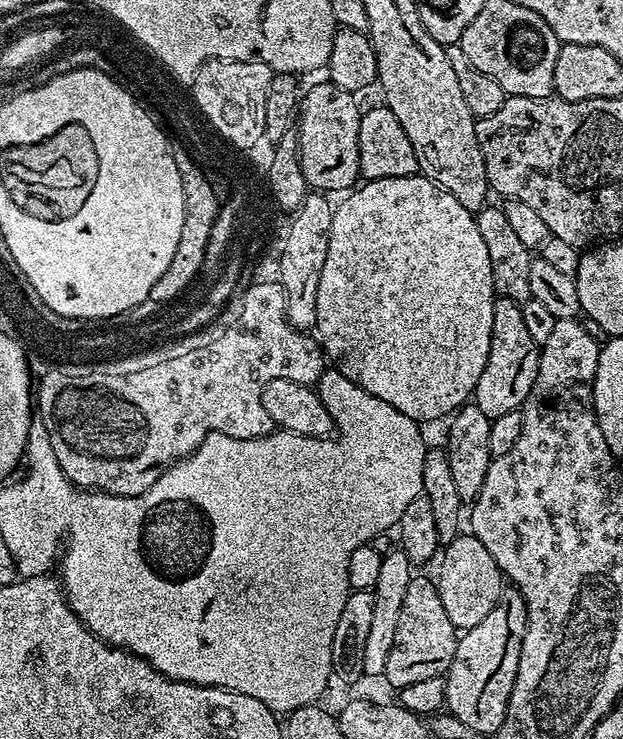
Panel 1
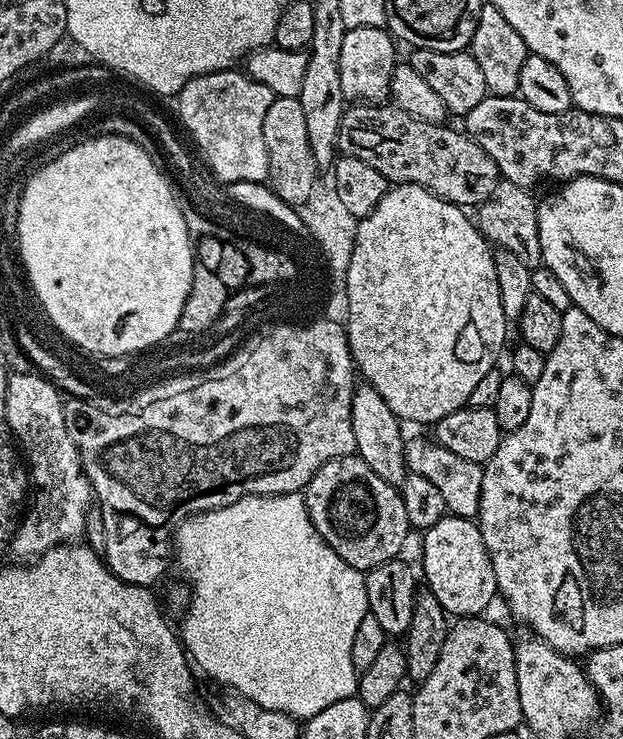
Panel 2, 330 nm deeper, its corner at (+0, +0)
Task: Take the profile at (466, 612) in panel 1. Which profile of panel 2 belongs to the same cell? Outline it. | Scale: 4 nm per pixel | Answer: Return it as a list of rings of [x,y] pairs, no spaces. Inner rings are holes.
[[[445,514],[445,516],[438,522],[434,522],[434,526],[423,529],[422,536],[424,536],[424,576],[422,572],[422,580],[426,583],[427,591],[434,594],[434,598],[438,598],[438,602],[444,607],[444,611],[448,613],[449,617],[452,618],[476,618],[484,612],[492,604],[492,599],[497,599],[498,593],[496,591],[496,579],[494,578],[494,566],[490,562],[490,554],[486,550],[486,542],[482,538],[480,533],[480,525],[475,519],[466,516],[454,516],[451,514]]]

